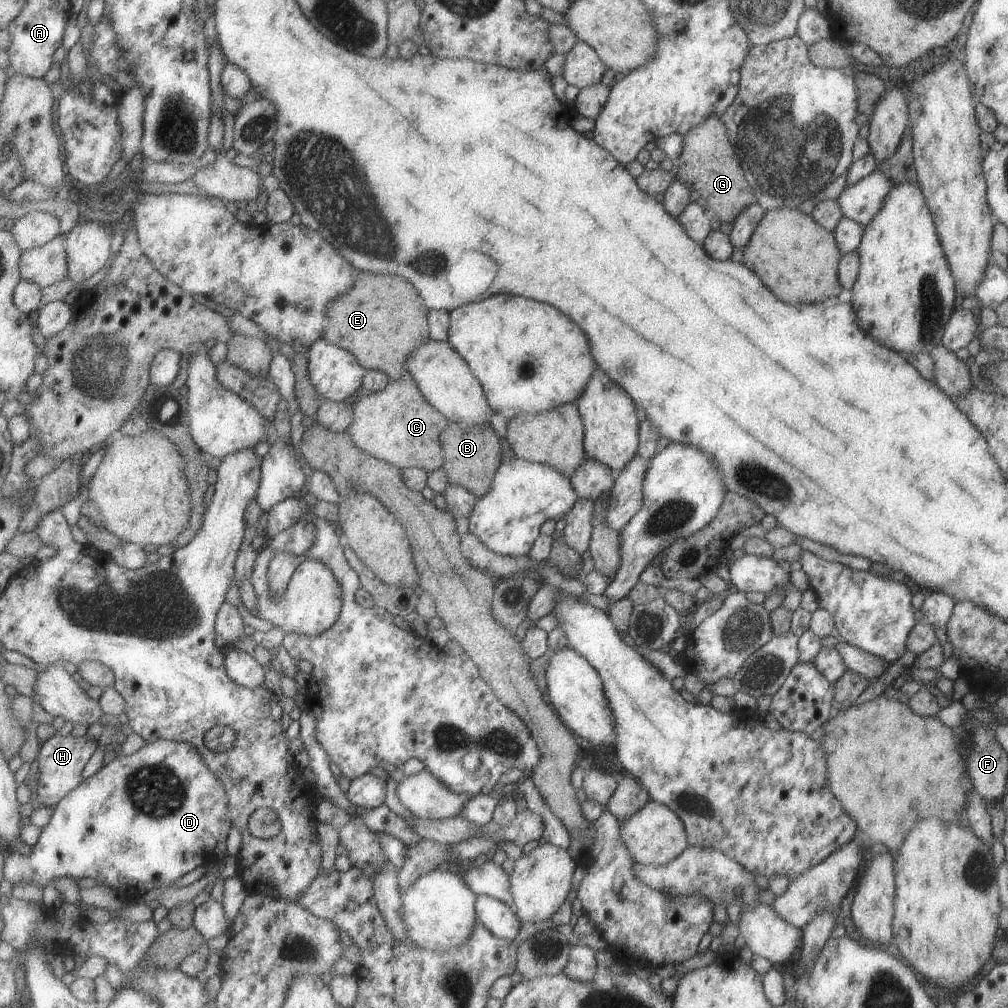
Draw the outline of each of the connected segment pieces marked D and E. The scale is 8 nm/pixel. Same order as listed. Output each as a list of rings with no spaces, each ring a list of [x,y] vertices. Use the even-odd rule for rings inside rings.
[[[158,740],[157,742],[145,742],[144,745],[132,755],[120,754],[116,759],[101,767],[94,775],[83,779],[83,782],[74,788],[61,802],[54,807],[53,815],[49,823],[42,829],[40,841],[37,846],[32,847],[28,855],[18,852],[8,852],[5,863],[5,879],[11,885],[21,884],[21,882],[33,882],[47,886],[47,882],[55,878],[69,877],[73,878],[95,878],[99,884],[107,884],[115,890],[127,890],[125,894],[129,898],[140,898],[145,900],[146,895],[152,895],[159,892],[166,885],[185,876],[188,872],[193,872],[199,866],[210,865],[215,859],[215,848],[217,844],[226,840],[229,836],[229,830],[233,828],[233,820],[229,816],[229,794],[225,790],[224,781],[217,772],[209,768],[205,758],[192,744],[176,740]]]
[[[358,270],[357,286],[353,292],[333,300],[333,304],[329,304],[328,314],[328,327],[325,328],[323,338],[352,352],[366,369],[386,372],[393,381],[403,380],[413,352],[417,352],[417,348],[431,339],[429,308],[420,290],[410,280],[391,273],[377,274]]]

